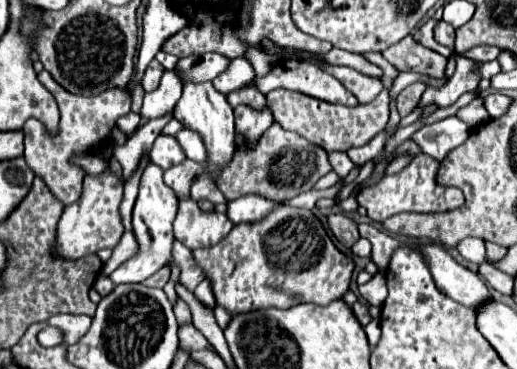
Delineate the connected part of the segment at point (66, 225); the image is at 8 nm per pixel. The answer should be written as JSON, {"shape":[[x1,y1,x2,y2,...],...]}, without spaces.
{"shape":[[110,170,100,176,88,174,80,200,76,204,66,206,58,222,60,254,66,258,82,258,86,254,96,254,98,250,104,248,116,248,116,244,124,234,124,226,120,218,122,194,124,194,124,186]]}

